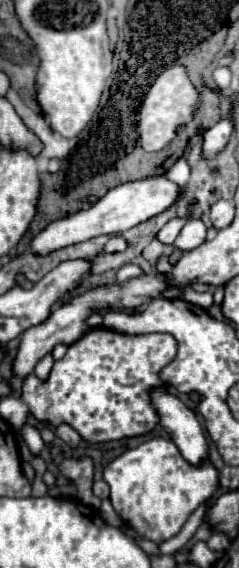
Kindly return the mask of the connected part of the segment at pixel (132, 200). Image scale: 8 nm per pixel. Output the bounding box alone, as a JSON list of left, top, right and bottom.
[31,177,181,255]

